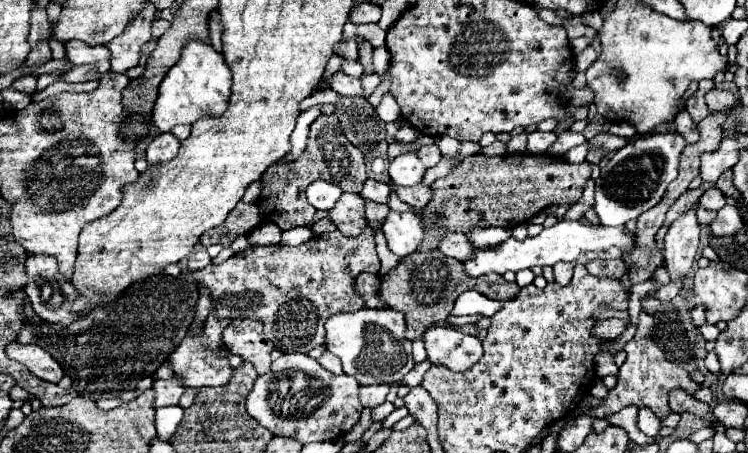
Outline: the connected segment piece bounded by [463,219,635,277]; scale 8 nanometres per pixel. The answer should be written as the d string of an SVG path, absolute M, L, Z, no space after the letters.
M561 219L553 227L543 229L535 237L525 237L523 241L509 237L495 247L487 247L487 249L473 247L473 257L469 257L469 261L463 261L463 265L465 265L463 269L469 277L479 277L479 275L487 275L487 273L503 275L507 271L519 271L519 269L527 269L527 267L543 267L543 265L553 267L559 261L573 263L585 251L607 251L609 247L631 249L633 245L635 245L633 233L625 231L625 225L623 227L603 227L603 225L591 227L591 225L583 225L579 221Z

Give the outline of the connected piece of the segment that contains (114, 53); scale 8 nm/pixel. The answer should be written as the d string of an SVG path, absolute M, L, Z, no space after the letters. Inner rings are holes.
M145 1L145 9L129 21L125 33L109 41L111 51L111 73L125 73L135 67L139 61L139 49L151 39L151 21L155 19L157 7L151 1Z

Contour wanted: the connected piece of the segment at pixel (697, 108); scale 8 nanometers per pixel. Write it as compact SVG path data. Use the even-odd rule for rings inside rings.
M711 79L699 81L699 89L697 89L695 95L691 95L691 97L687 99L687 103L685 103L685 109L687 109L687 113L691 115L691 119L693 119L695 123L703 121L703 119L709 115L709 107L707 107L707 103L705 103L705 93L707 93L711 87L713 87L713 81L711 81Z

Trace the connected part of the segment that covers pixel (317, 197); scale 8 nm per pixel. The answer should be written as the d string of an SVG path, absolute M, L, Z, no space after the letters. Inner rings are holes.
M319 179L307 187L307 201L321 211L329 211L339 197L341 197L341 189L329 181Z

